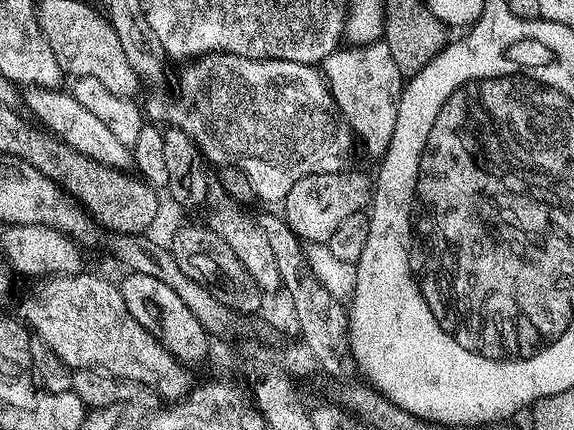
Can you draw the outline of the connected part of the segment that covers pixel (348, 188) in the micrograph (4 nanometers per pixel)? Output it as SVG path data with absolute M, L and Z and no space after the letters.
M348 172L306 175L306 179L298 179L298 183L290 187L282 202L282 216L301 242L327 243L348 216L363 213L371 206L374 185L370 177L364 173Z

